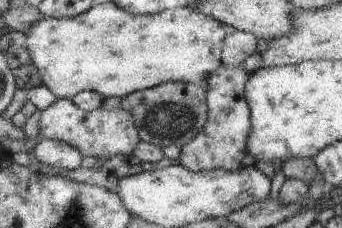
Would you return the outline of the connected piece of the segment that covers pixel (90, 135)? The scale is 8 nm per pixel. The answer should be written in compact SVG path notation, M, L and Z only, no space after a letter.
M58 99L53 106L43 110L40 130L43 137L68 143L82 151L85 157L93 156L96 160L116 155L130 155L140 142L134 117L130 113L119 107L86 112L79 109L71 99Z

